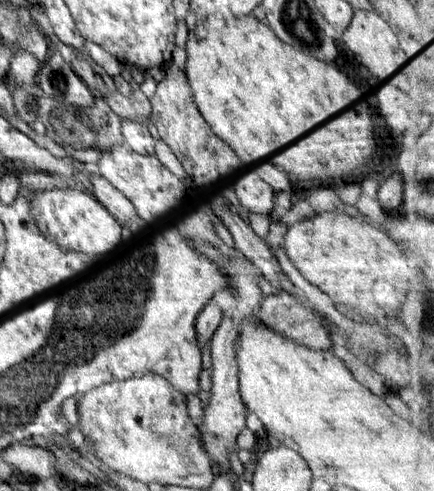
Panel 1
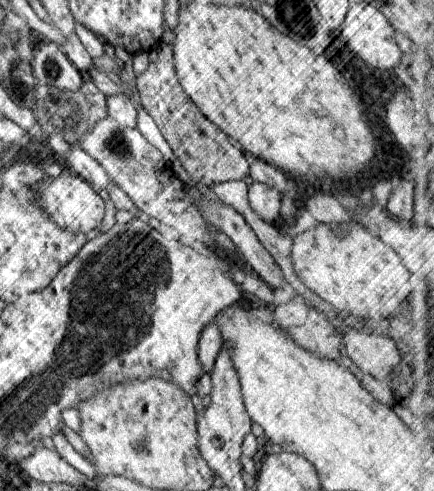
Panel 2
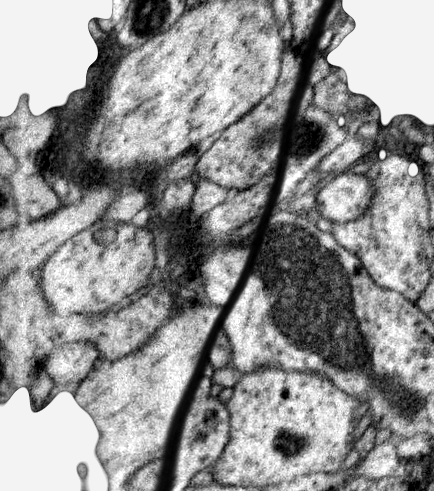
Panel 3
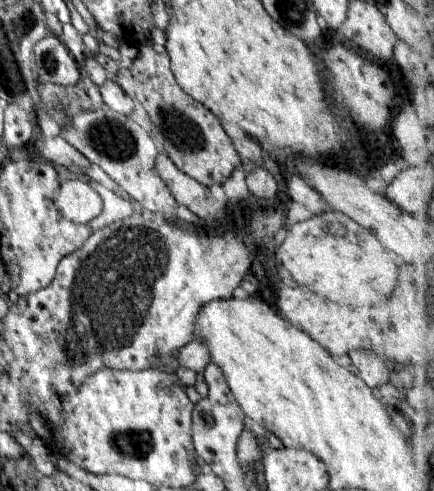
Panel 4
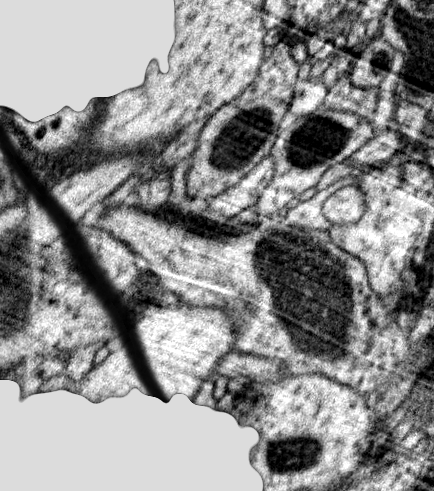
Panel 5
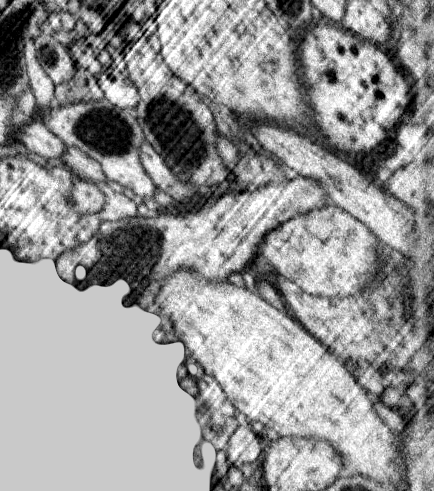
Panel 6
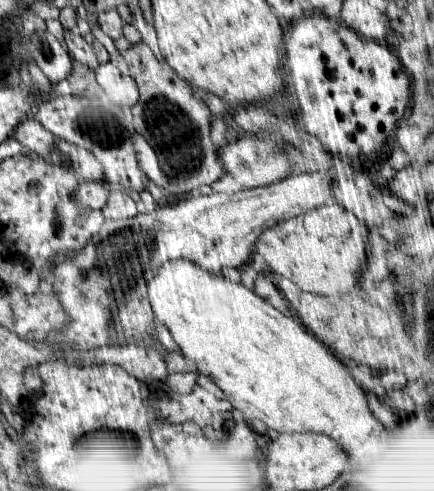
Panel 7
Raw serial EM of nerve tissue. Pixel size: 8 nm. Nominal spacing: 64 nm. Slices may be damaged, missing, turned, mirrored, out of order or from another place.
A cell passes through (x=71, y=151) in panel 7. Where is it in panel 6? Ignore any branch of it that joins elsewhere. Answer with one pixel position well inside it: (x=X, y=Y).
(x=82, y=166)

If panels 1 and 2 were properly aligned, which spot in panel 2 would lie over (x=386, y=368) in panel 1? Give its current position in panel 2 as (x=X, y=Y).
(x=392, y=377)

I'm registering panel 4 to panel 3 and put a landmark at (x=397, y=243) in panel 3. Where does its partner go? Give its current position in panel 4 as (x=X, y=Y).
(x=24, y=247)

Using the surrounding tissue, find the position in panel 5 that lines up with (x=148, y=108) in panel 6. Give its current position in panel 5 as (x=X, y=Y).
(x=275, y=115)

